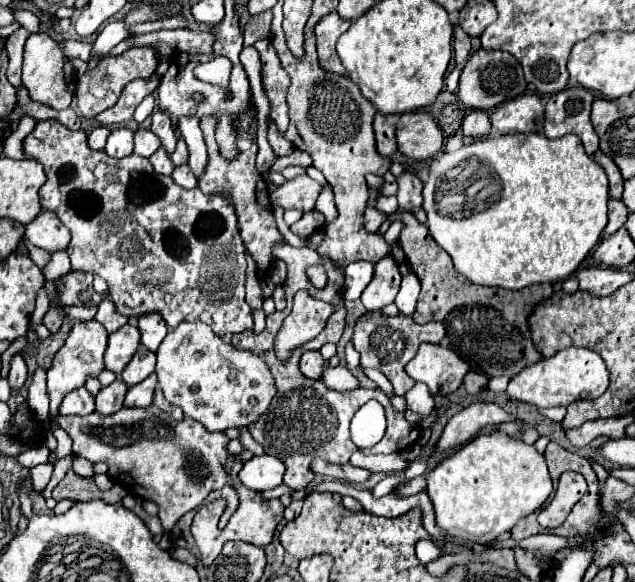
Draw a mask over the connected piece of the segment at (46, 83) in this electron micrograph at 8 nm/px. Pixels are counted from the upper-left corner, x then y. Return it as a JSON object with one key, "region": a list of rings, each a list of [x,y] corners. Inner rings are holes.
{"region":[[[31,33],[25,43],[25,61],[23,61],[23,85],[29,89],[31,99],[49,105],[53,109],[67,109],[77,89],[77,79],[71,69],[69,59],[61,53],[57,43],[47,33]]]}

